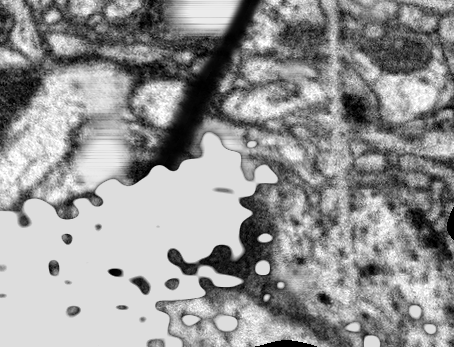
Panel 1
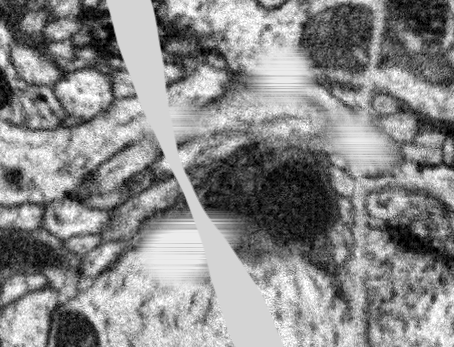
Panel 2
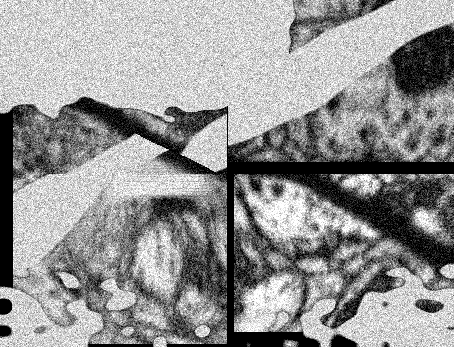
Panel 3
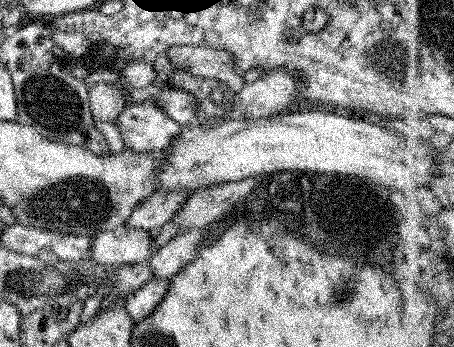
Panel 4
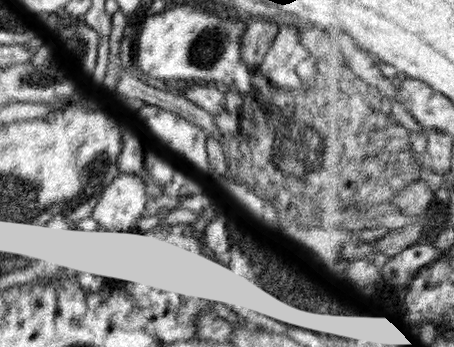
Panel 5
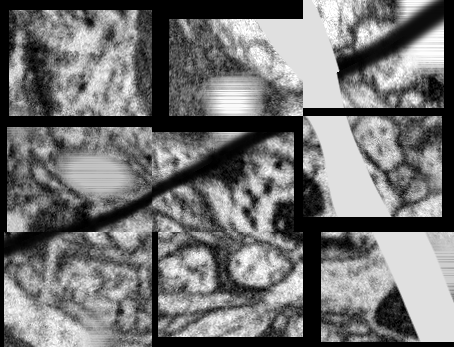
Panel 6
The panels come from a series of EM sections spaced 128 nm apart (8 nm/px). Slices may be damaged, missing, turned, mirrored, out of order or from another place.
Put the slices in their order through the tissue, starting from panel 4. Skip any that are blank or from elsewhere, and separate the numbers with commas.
4, 2, 1, 6, 3, 5

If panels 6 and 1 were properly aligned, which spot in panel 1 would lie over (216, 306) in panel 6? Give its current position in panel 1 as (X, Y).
(209, 44)

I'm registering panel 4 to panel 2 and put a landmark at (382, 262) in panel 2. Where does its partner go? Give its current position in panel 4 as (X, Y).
(434, 286)

